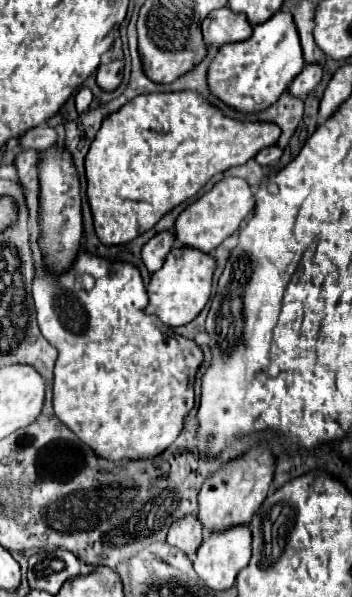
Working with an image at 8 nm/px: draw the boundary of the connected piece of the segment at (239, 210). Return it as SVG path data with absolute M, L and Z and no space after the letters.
M226 177L178 215L176 239L180 245L190 245L194 249L200 249L202 253L210 253L226 237L230 237L236 229L240 229L240 223L252 209L254 209L254 195L250 185L240 177Z

